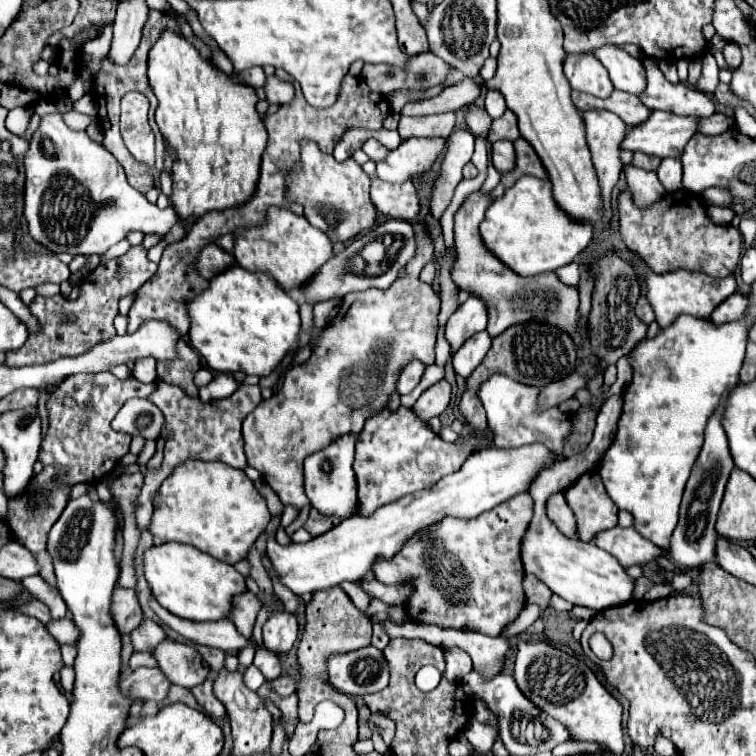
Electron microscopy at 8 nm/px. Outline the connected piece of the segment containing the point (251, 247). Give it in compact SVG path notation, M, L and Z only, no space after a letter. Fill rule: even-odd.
M269 208L267 216L269 218L265 226L233 232L233 236L237 238L233 256L241 268L249 272L263 272L271 276L285 292L293 292L295 288L305 286L309 278L313 278L313 274L329 258L333 258L333 244L321 230L289 210Z

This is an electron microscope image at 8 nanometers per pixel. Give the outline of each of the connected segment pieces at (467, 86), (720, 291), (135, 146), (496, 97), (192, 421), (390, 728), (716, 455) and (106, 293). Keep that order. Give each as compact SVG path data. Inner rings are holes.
M471 78L445 88L439 96L423 100L423 102L409 102L403 106L403 116L423 116L423 114L441 114L449 110L459 110L471 102L475 102L481 94L481 84Z
M675 270L675 272L669 272L669 274L647 272L645 284L647 284L649 304L653 306L657 322L659 322L661 328L671 326L671 322L675 322L675 318L681 316L681 314L689 314L689 316L695 316L695 318L709 320L713 310L723 300L727 300L737 288L737 282L735 282L733 276L721 280L721 278L711 278L707 274L697 274L697 272L687 272L687 270Z
M133 92L123 98L121 136L129 152L149 166L155 166L155 140L147 122L149 100L145 94Z
M487 90L485 108L487 108L487 112L489 112L491 118L503 116L503 112L507 110L507 106L505 106L505 98L503 98L499 90Z
M157 380L157 390L149 396L149 400L165 414L165 430L163 436L167 438L165 442L165 454L163 454L163 464L155 470L149 470L145 474L145 484L141 490L141 496L137 500L137 524L141 530L147 530L149 522L151 522L151 514L153 514L153 494L157 492L157 488L161 486L161 482L173 472L173 468L177 464L183 464L187 460L203 460L203 462L225 462L233 468L245 468L247 460L243 454L243 436L241 436L241 424L245 420L245 416L262 401L261 388L259 385L239 386L237 392L233 392L229 398L221 398L221 400L211 400L211 402L201 402L199 398L189 398L181 388L173 386L173 384L165 384L161 380Z
M371 714L371 718L369 718L369 728L371 728L371 732L377 730L377 732L381 734L383 742L389 746L389 742L393 740L393 734L395 734L395 726L393 726L393 720L391 720L391 718Z
M723 402L707 422L705 444L703 444L703 450L701 450L695 466L693 466L691 478L687 482L683 502L681 502L679 524L677 524L673 538L671 538L671 550L669 552L675 560L675 564L681 564L685 568L701 568L707 562L717 564L717 560L715 560L715 544L717 544L715 518L717 518L717 510L719 510L719 504L721 504L721 498L723 498L727 478L729 478L731 470L735 468L731 454L729 454L725 430L721 426L721 414L723 414Z
M131 246L127 254L109 260L105 266L97 266L95 272L89 273L79 284L79 298L69 300L63 297L62 294L57 294L53 297L43 297L37 295L29 304L29 310L35 314L41 322L41 334L29 334L27 342L17 348L7 352L7 366L29 366L29 364L45 364L45 362L53 362L57 358L63 356L79 356L85 350L91 350L97 342L105 342L109 338L115 336L115 328L113 328L113 318L117 316L117 304L121 300L123 294L133 294L141 284L145 284L153 274L157 272L157 264L153 264L151 260L147 260L147 250L143 246ZM75 314L77 320L71 322L68 315Z

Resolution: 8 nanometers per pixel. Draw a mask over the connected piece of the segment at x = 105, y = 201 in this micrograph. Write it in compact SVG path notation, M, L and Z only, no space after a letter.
M49 114L41 118L39 130L33 134L29 152L25 156L25 218L29 222L31 236L49 248L51 252L69 252L69 254L105 254L113 244L123 240L129 232L141 230L145 234L157 232L167 234L173 224L179 222L175 210L169 206L165 210L147 202L133 186L129 186L121 164L97 142L93 142L87 132L71 130L61 114Z

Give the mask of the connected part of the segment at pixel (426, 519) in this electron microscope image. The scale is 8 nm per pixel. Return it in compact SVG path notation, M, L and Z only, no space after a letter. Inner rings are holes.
M541 444L511 450L497 450L495 446L481 448L473 452L457 472L443 476L435 486L389 502L377 508L371 516L355 514L305 544L277 544L271 529L278 528L281 516L275 516L266 528L269 529L267 554L271 558L273 572L293 594L299 596L307 592L313 594L317 590L327 590L339 586L341 582L359 582L373 572L373 566L379 558L391 560L417 532L441 522L447 516L463 520L477 518L479 514L495 508L517 492L525 492L533 476L551 464L553 458L549 456L549 450Z

